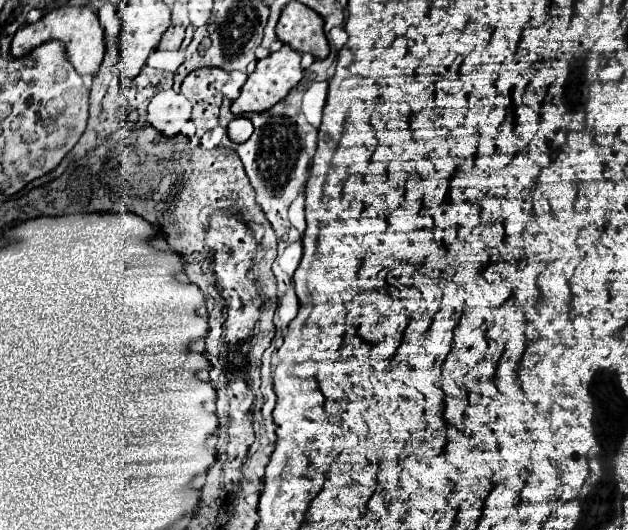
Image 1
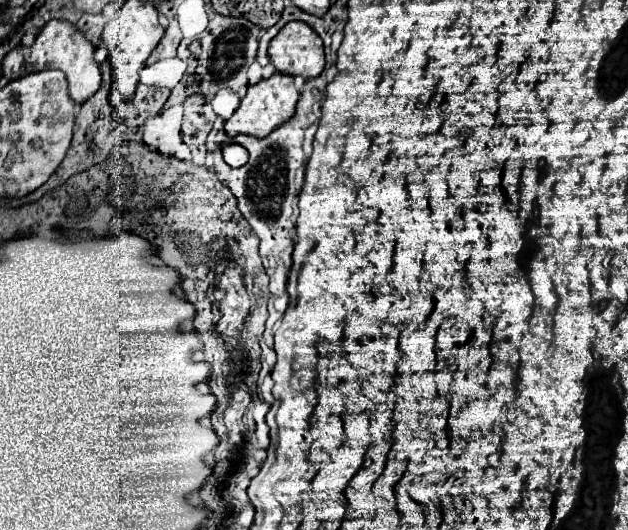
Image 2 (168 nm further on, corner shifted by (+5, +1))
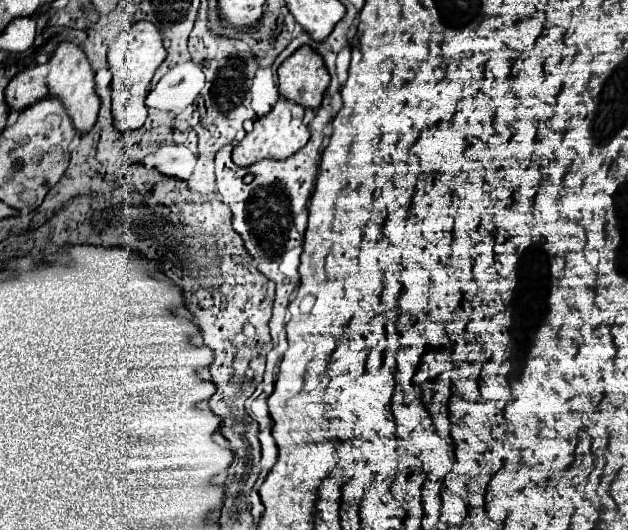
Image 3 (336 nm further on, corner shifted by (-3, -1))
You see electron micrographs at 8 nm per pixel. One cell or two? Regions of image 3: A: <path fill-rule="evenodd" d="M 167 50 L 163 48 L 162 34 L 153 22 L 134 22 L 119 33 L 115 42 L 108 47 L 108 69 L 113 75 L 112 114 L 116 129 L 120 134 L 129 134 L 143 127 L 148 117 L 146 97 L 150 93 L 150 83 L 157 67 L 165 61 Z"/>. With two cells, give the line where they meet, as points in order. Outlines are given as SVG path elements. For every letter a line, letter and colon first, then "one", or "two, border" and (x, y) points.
A: one

